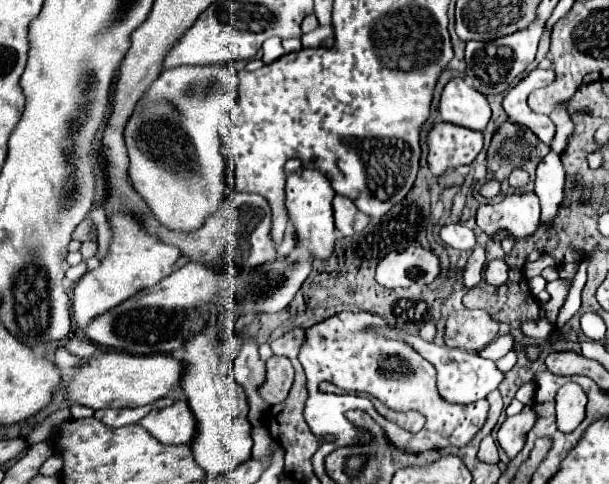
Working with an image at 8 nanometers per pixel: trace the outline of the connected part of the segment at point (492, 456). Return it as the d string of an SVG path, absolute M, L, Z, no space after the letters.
M487 435L487 437L481 441L481 449L479 449L479 453L477 453L477 459L483 461L483 463L493 463L493 465L499 463L497 445L495 445L495 441L493 441L491 435Z

